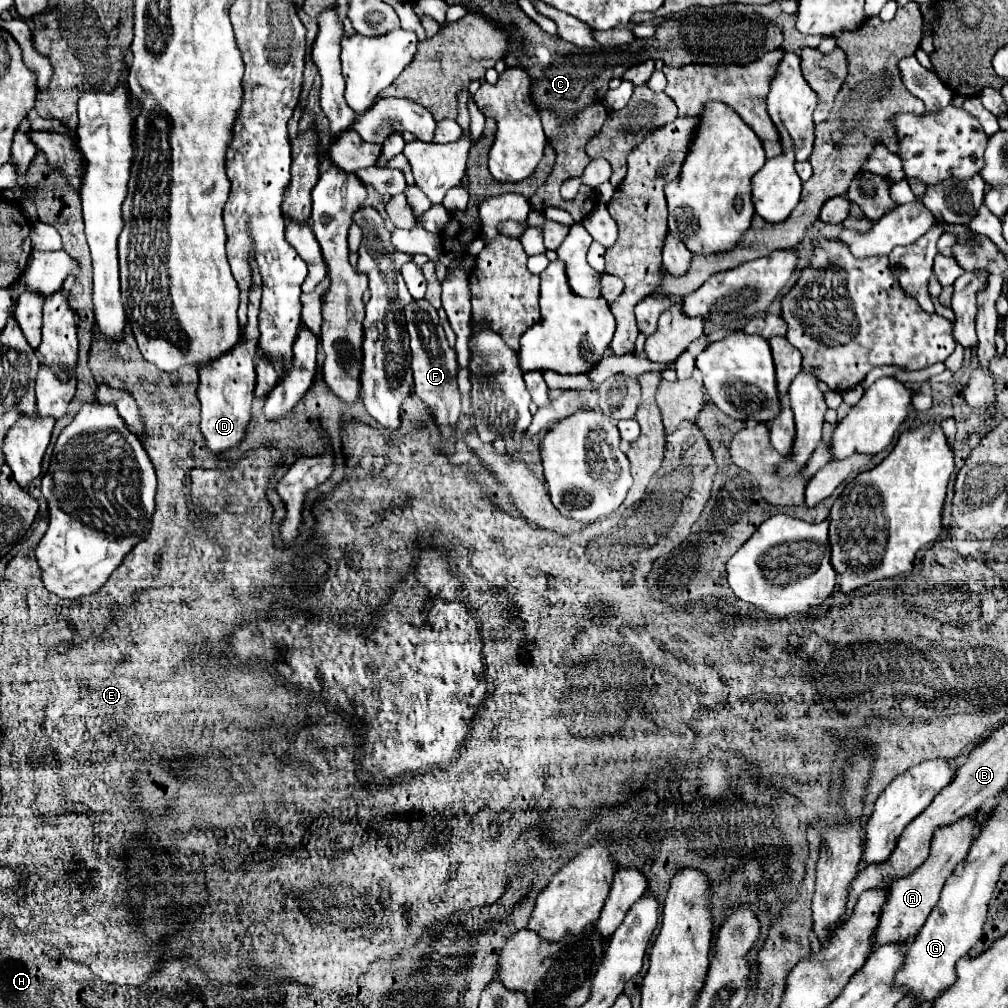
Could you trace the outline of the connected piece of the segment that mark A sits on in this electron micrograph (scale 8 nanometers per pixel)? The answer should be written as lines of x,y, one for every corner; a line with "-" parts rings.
971,814
949,826
941,826
935,830
929,858
915,872
891,884
889,898
881,908
881,922
879,922
877,934
873,938
875,944
885,944
891,940
907,940
907,938
913,938
915,932
919,932
919,928
925,924
927,916
931,914
933,906
937,904
947,876
951,876
955,866
963,860
963,856
967,856
969,846
973,842
975,828
977,828
977,814

